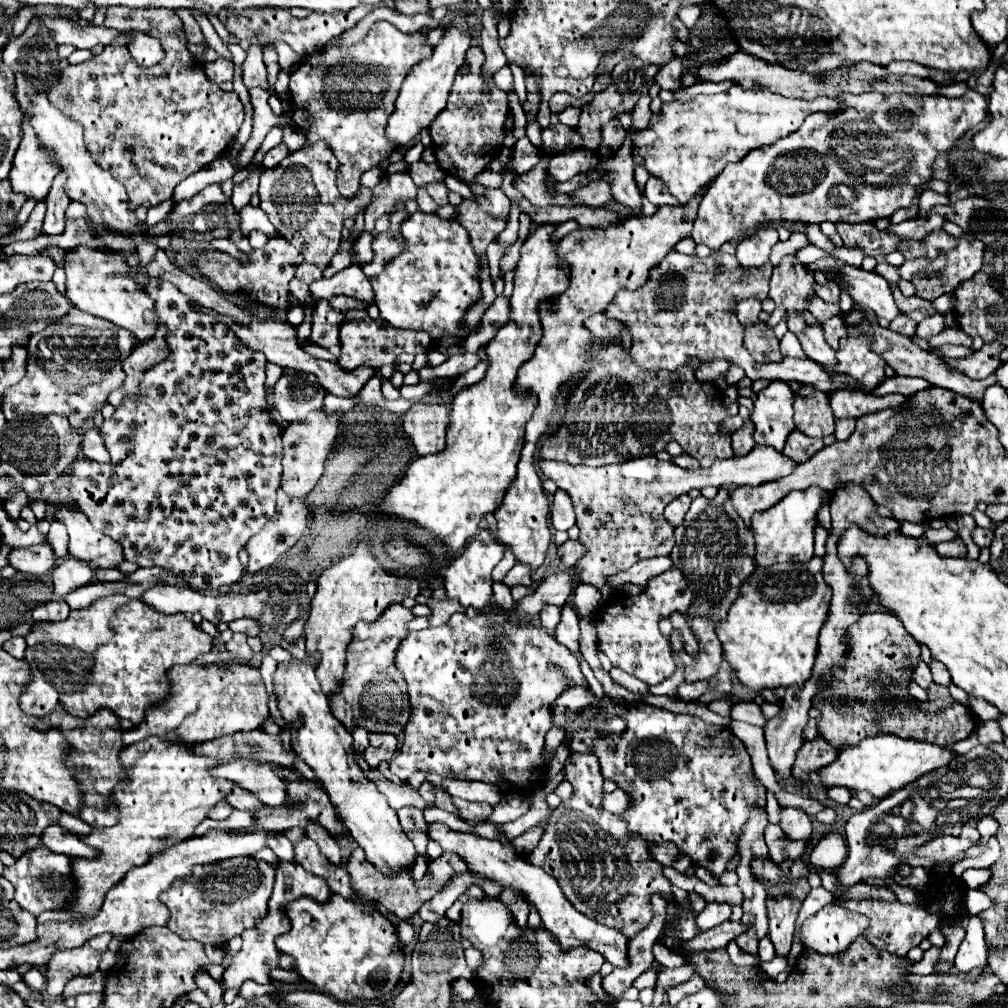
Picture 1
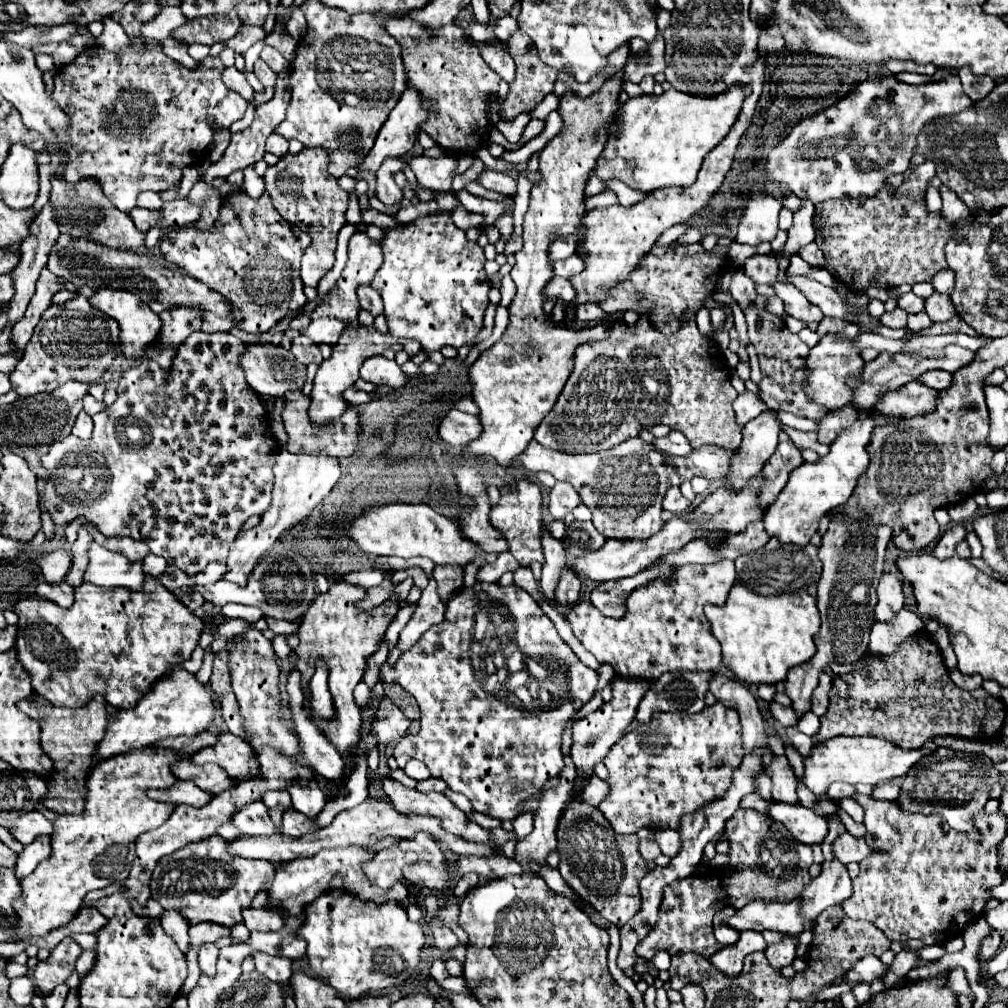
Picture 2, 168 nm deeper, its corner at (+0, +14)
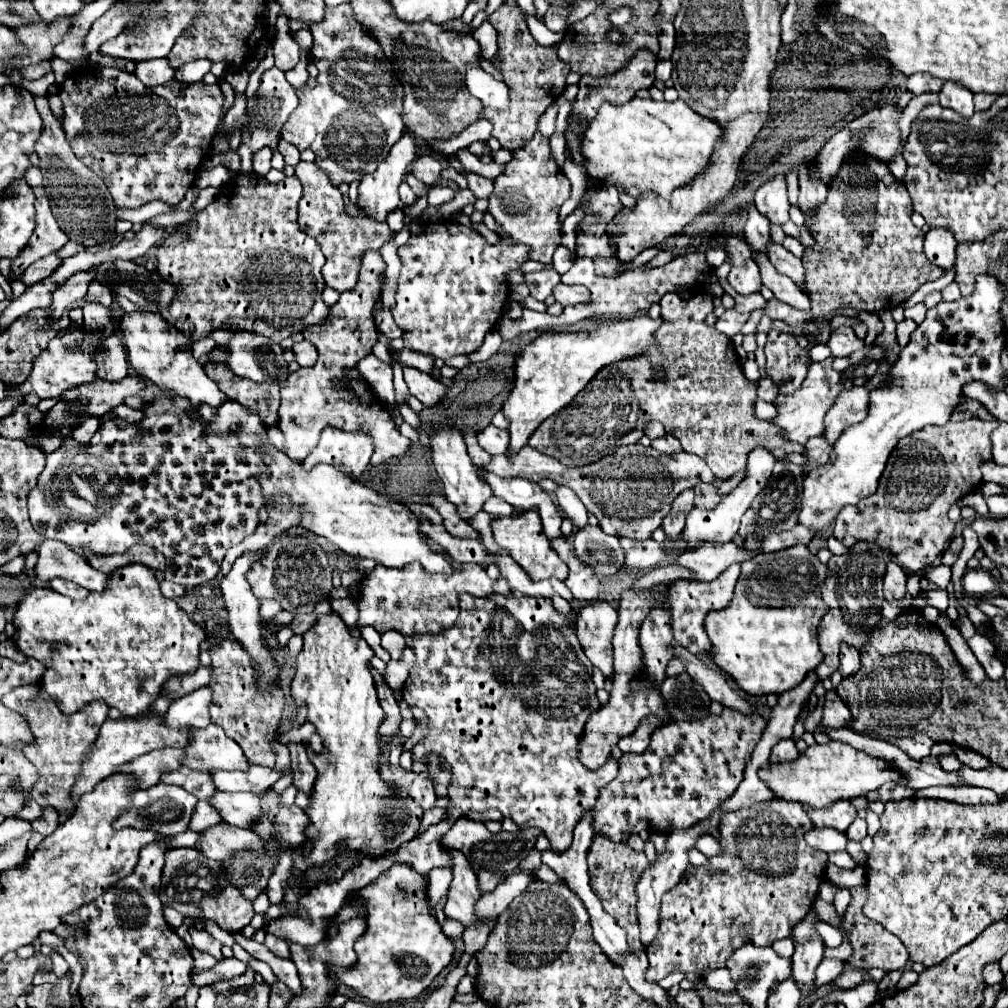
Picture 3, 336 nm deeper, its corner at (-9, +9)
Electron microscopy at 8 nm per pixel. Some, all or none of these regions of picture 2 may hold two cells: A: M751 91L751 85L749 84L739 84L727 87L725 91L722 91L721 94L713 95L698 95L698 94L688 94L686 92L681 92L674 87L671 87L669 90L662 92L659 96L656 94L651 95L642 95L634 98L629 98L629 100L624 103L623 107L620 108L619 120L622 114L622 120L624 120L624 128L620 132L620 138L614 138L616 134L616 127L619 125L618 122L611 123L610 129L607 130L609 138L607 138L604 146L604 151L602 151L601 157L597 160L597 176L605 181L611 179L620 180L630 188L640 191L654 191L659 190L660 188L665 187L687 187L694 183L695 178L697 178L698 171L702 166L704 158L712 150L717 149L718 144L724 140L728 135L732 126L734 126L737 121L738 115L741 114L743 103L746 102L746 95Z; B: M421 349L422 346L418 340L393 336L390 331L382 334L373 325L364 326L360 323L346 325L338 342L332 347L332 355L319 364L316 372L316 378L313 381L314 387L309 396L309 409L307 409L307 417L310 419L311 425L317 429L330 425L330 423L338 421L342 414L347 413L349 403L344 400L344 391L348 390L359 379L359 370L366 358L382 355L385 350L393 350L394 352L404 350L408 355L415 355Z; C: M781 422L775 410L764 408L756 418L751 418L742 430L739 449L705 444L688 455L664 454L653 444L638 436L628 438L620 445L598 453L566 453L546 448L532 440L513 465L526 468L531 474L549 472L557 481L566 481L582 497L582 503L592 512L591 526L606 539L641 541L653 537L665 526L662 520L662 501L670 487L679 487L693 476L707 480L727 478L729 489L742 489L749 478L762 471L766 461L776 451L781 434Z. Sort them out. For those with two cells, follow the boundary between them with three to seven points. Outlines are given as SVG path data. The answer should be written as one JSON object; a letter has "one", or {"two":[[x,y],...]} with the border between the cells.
{"A":"one","B":"one","C":{"two":[[739,449],[732,458],[732,466],[727,477]]}}

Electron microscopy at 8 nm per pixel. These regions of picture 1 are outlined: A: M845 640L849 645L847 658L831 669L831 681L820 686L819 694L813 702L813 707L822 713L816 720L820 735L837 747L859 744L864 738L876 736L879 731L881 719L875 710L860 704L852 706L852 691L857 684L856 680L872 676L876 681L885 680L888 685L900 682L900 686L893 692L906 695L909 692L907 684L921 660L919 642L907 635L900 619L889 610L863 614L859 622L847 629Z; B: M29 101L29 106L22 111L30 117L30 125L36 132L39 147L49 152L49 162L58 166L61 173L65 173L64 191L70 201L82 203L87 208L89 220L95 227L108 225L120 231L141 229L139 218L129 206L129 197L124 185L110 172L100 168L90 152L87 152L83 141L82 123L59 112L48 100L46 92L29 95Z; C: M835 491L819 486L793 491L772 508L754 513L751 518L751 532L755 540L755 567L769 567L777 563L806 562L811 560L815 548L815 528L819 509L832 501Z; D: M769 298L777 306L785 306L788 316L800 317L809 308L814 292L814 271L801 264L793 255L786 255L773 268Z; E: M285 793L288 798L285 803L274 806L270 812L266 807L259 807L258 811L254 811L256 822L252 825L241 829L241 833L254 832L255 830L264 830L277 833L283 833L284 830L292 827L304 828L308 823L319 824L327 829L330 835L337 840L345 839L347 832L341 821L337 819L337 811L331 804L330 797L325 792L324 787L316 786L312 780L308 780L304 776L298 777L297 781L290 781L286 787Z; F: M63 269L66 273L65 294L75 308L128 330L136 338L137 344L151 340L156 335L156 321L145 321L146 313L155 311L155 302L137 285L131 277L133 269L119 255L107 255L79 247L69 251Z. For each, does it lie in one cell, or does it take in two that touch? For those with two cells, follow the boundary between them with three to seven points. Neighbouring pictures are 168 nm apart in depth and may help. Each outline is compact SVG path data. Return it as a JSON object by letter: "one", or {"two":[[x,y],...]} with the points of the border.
{"A":"one","B":"one","C":"one","D":"one","E":"one","F":"one"}

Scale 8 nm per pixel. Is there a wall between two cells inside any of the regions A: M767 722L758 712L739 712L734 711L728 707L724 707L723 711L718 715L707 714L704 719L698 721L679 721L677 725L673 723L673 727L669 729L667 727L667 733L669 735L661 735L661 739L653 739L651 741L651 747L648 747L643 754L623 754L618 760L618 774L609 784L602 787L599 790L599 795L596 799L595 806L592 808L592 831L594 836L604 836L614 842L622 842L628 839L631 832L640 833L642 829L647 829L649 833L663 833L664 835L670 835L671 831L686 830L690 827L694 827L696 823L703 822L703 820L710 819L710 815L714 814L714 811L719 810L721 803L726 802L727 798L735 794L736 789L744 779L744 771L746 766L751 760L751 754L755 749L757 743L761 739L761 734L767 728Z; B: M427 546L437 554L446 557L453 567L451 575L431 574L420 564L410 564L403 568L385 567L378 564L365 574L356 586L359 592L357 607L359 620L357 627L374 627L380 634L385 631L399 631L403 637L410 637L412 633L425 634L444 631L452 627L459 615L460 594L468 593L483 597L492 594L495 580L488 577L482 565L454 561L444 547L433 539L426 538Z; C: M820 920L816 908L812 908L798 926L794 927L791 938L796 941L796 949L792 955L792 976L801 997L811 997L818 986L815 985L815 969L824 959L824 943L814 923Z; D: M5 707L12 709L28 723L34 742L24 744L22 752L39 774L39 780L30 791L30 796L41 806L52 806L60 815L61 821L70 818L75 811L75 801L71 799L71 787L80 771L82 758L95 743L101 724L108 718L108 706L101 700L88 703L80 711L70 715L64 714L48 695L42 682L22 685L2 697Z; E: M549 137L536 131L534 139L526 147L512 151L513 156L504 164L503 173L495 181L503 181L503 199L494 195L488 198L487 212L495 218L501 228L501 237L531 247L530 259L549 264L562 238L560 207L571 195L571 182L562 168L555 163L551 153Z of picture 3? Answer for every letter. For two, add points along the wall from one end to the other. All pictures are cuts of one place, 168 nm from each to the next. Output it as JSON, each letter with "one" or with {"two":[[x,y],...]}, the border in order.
{"A":"one","B":"one","C":"one","D":"one","E":"one"}

